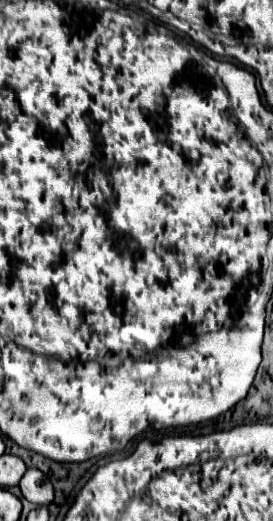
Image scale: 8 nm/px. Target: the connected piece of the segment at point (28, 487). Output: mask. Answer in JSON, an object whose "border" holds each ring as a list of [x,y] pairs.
{"border":[[[28,469],[24,477],[20,479],[20,493],[24,499],[36,505],[50,505],[54,499],[54,489],[50,481],[38,471],[38,469]]]}

